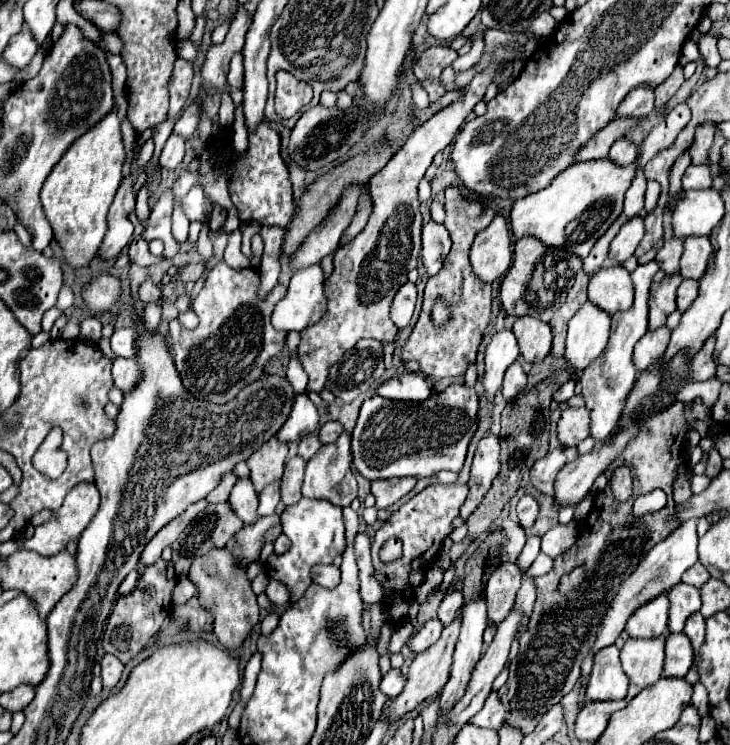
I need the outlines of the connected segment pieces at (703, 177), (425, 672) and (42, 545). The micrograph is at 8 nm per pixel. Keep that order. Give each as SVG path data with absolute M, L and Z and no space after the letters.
M688 166L682 176L682 188L684 190L700 190L712 186L712 174L708 166Z
M458 616L452 624L448 624L444 630L442 630L442 636L440 640L430 646L428 650L424 650L422 654L418 654L412 664L410 664L410 670L408 670L408 680L406 680L406 686L402 690L400 696L392 698L386 706L384 706L384 712L388 712L388 720L394 722L394 720L400 720L402 716L406 716L408 712L416 710L416 706L420 702L424 702L426 698L432 698L436 694L440 694L440 690L444 688L444 684L448 682L450 678L450 668L452 668L452 652L454 652L454 646L456 646L456 640L458 640L458 634L460 634L460 624L462 624L462 616Z
M80 482L80 486L74 486L72 492L66 494L64 504L60 506L58 512L54 512L54 518L50 522L38 526L30 540L24 540L24 548L26 550L34 550L40 556L60 554L70 540L78 540L80 534L86 530L86 526L90 524L90 520L98 512L98 502L100 502L100 496L98 496L96 484L94 482Z

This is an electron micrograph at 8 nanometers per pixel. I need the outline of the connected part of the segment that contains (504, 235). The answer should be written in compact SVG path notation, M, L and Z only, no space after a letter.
M496 216L492 220L492 224L482 230L470 250L470 264L472 264L472 272L478 280L492 284L496 278L502 278L506 274L506 270L510 268L512 262L512 238L510 238L510 228L506 224L506 220L502 216Z

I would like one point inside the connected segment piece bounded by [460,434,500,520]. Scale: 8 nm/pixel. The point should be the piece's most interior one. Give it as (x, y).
(486, 464)

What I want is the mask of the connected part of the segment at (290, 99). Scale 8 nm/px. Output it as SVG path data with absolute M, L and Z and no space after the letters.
M278 70L275 74L276 92L275 104L276 114L290 118L296 112L300 112L310 100L312 100L312 88L306 82L300 82L286 70Z

